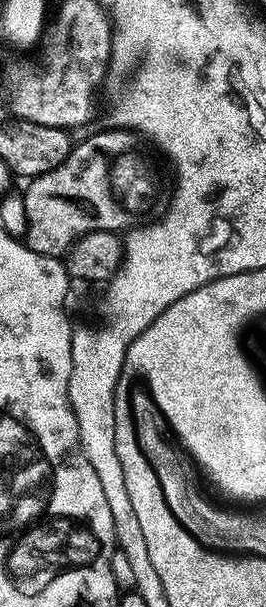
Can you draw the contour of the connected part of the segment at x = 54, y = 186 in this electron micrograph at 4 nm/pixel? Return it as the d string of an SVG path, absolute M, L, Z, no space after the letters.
M131 129L114 130L99 131L80 143L78 140L69 157L65 157L57 169L49 169L49 173L41 173L26 184L27 191L22 192L22 197L27 218L25 242L29 249L42 255L63 257L78 239L84 239L94 231L126 233L132 230L131 221L127 219L121 225L121 209L115 205L117 187L113 173L117 163L127 157L119 149L125 145L125 139L134 137L136 132Z

